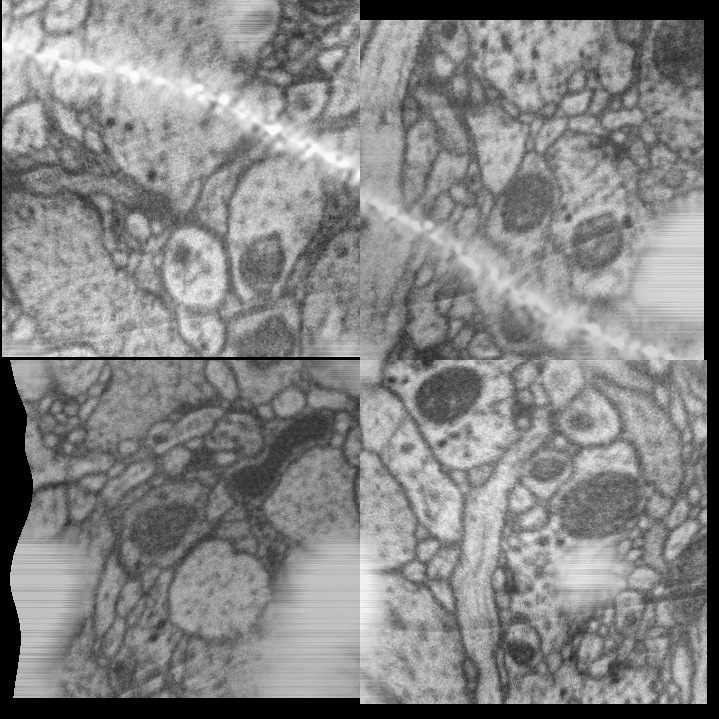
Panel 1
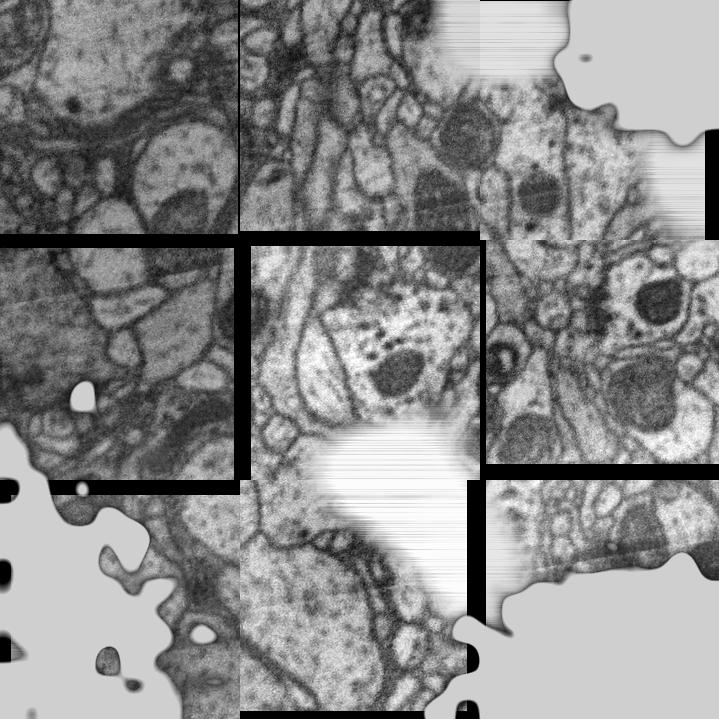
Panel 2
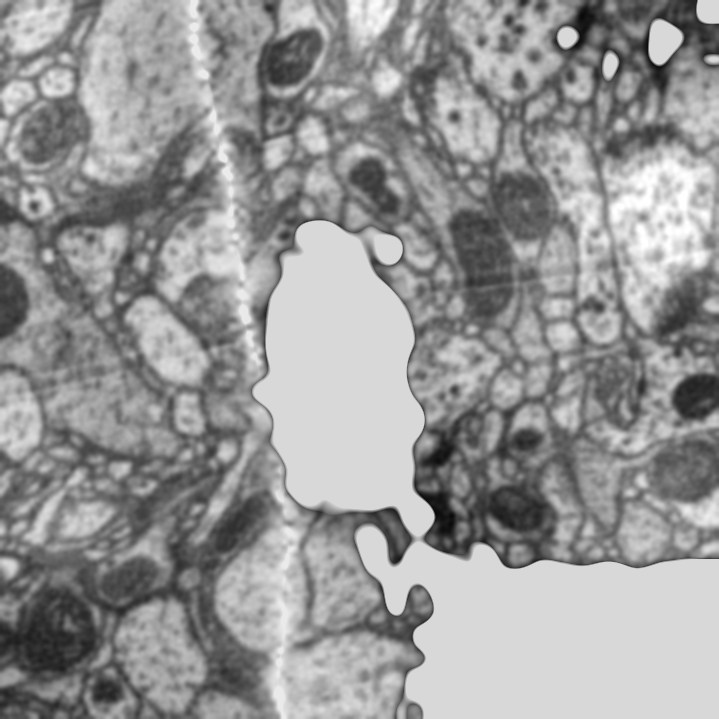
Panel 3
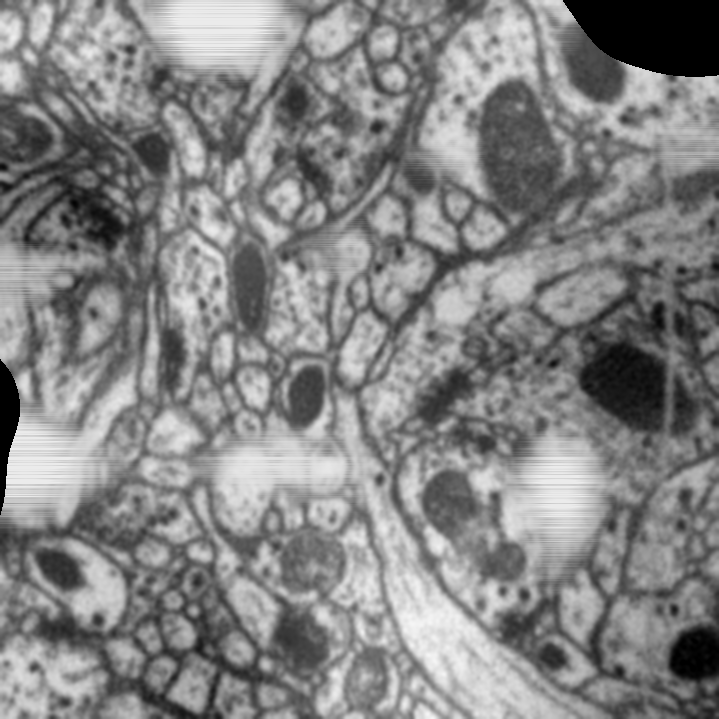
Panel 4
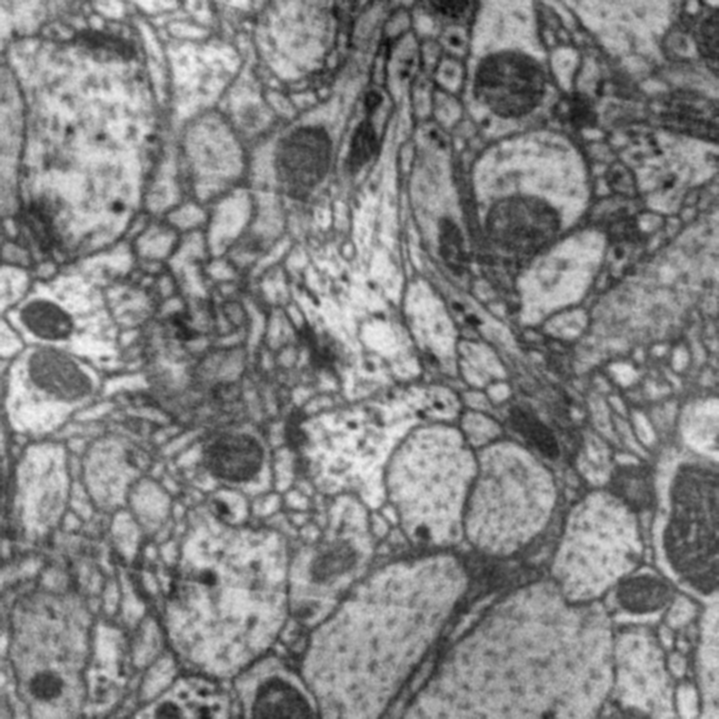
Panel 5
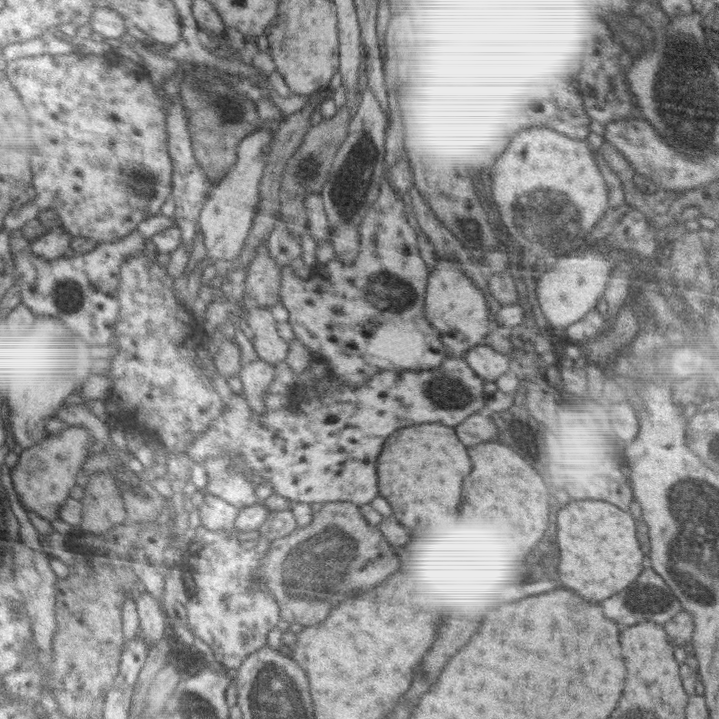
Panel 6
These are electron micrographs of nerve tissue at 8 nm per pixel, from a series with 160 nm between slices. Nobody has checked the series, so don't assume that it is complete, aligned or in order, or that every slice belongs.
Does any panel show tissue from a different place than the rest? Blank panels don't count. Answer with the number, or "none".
4

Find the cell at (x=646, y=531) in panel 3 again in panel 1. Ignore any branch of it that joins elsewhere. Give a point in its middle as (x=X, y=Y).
(x=659, y=442)

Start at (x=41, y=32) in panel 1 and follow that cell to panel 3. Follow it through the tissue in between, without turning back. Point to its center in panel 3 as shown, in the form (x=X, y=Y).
(x=18, y=95)

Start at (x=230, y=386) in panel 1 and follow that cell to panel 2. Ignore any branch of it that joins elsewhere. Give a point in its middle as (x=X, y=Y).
(x=124, y=350)

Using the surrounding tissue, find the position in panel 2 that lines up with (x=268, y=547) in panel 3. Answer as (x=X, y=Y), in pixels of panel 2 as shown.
(x=212, y=463)

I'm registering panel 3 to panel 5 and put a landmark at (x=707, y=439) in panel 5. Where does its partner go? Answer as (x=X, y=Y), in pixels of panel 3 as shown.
(x=64, y=520)

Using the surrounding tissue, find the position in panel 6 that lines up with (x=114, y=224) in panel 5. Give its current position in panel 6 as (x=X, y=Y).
(x=132, y=215)

